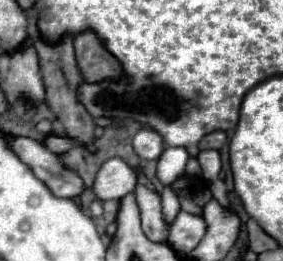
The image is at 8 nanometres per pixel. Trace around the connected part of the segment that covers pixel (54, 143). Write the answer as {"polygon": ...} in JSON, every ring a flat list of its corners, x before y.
{"polygon":[[47,135,45,137,45,141,43,141,43,145,51,151,51,153,65,153,65,151,69,151,75,143,73,143,73,139,71,137,61,137,61,135]]}

